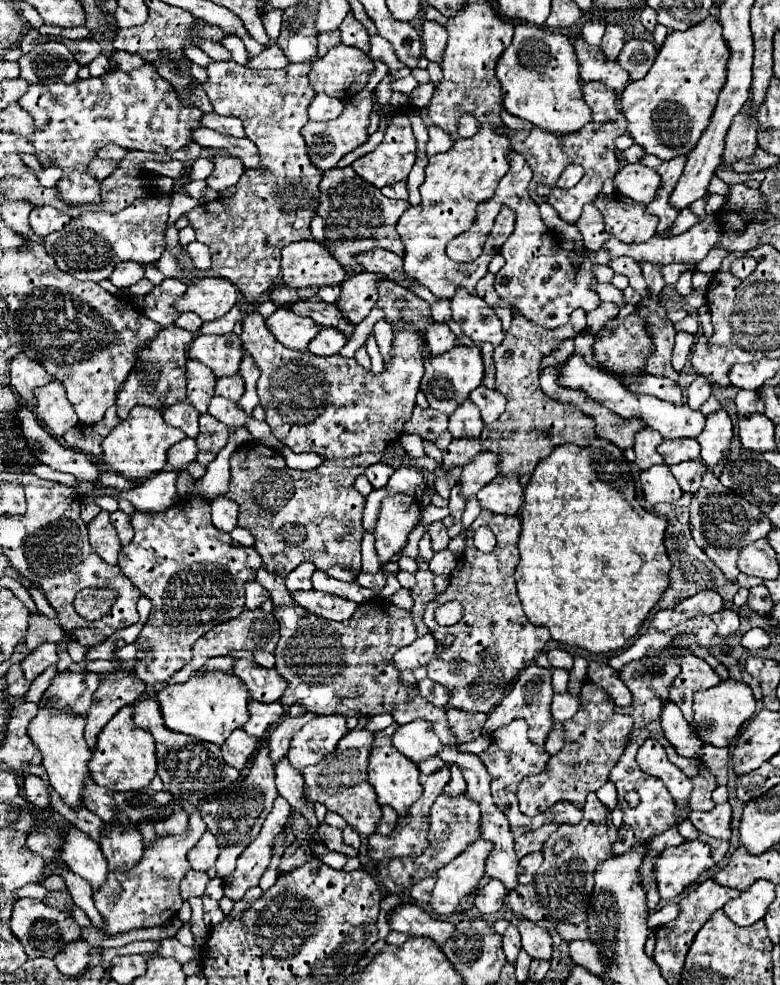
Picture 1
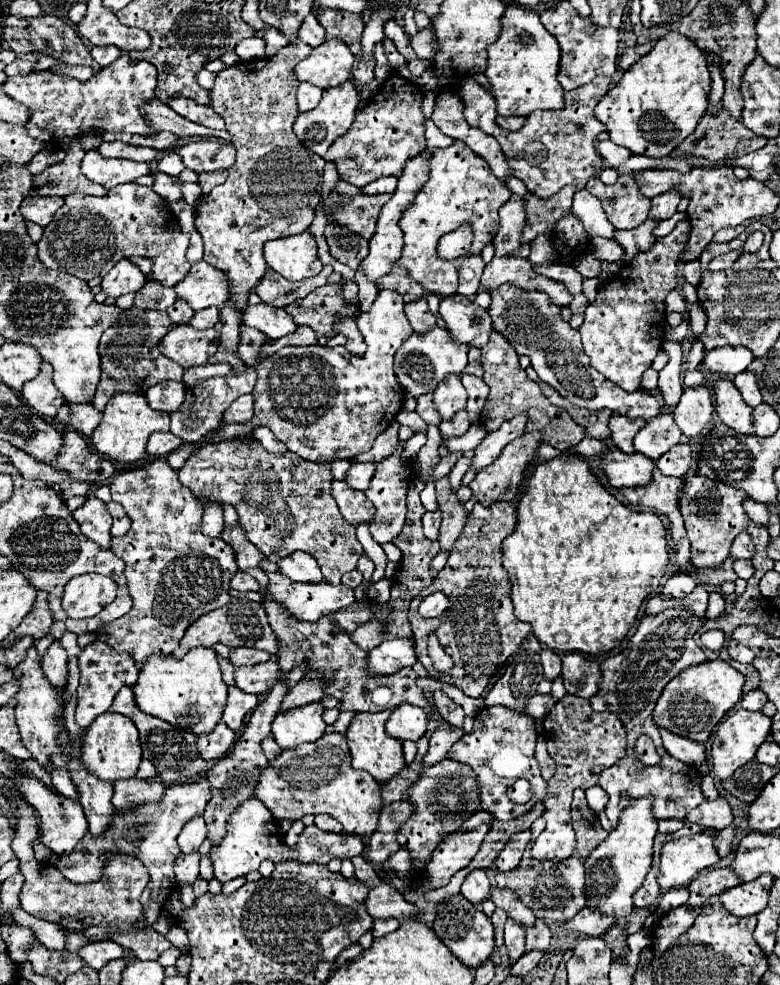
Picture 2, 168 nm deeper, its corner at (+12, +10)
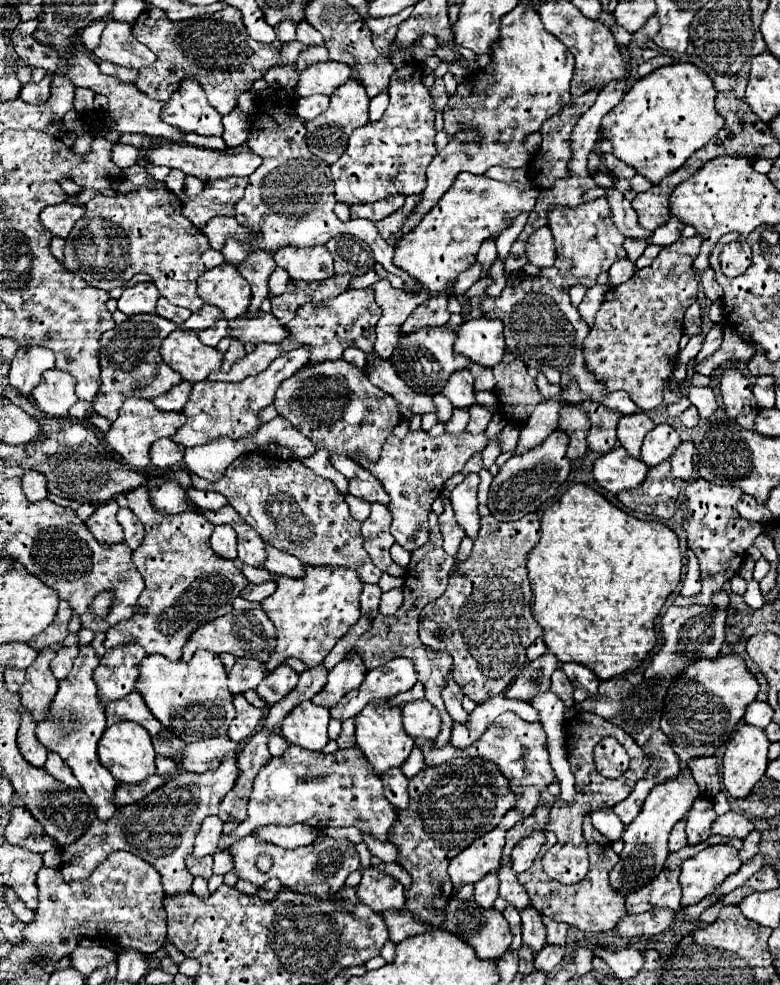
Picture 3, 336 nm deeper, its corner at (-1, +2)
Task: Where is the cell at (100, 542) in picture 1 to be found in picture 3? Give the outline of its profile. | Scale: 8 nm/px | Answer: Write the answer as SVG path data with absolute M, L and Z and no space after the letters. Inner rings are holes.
M112 499L104 505L98 505L96 511L90 515L90 519L86 521L86 527L100 543L122 543L124 541L124 531L120 529L120 523L116 521L118 509L120 509L118 503Z

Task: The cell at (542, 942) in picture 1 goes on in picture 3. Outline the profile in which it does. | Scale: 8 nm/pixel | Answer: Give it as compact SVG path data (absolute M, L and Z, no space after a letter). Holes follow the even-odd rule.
M512 863L500 865L500 869L496 871L496 875L498 875L498 879L500 879L500 897L504 897L508 903L516 905L518 911L522 911L524 907L530 905L528 893L526 893L526 889L518 883L516 871L512 869Z

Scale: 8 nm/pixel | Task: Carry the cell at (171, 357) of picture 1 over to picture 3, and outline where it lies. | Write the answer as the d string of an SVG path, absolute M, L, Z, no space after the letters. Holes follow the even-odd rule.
M146 313L146 315L130 315L124 323L114 325L114 329L106 331L100 337L100 379L102 385L98 389L94 411L110 421L116 421L118 411L124 403L126 397L140 397L140 399L154 399L162 393L166 393L170 387L178 385L182 379L176 371L168 369L164 365L158 349L162 341L176 329L172 321L156 315L156 313Z

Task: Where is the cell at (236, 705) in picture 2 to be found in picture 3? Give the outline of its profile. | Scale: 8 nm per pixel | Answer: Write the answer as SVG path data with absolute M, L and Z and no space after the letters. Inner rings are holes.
M234 695L234 707L236 707L236 717L228 729L228 737L236 743L242 743L248 737L252 737L252 733L258 729L264 713L254 705L250 705L242 695Z

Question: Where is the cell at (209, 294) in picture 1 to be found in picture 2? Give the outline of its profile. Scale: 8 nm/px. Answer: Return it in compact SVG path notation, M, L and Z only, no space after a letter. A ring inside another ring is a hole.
M197 261L187 277L175 285L175 293L195 311L213 305L223 307L229 297L227 277L223 271L207 265L205 261Z

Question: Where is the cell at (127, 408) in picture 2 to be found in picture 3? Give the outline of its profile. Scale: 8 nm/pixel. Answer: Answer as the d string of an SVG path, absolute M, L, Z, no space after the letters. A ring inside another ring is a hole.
M128 399L124 401L118 419L112 423L110 431L106 433L106 441L112 445L114 451L118 451L124 461L134 469L144 469L150 463L150 447L154 441L162 437L172 437L182 425L186 423L184 413L164 413L158 411L152 401L140 401L140 399Z

